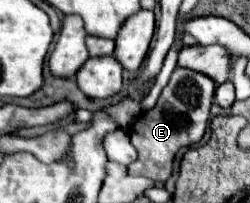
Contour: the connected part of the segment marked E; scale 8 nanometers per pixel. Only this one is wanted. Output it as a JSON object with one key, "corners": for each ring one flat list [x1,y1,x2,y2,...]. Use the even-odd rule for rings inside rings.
{"corners":[[176,68,172,72,170,82,162,90,156,106,140,114,130,128,132,144,138,150,136,162,128,166,130,176,146,176,156,182,166,182,170,178,176,152,184,146,192,146,200,142,206,132,214,88,216,88,214,80,200,72,186,68]]}

